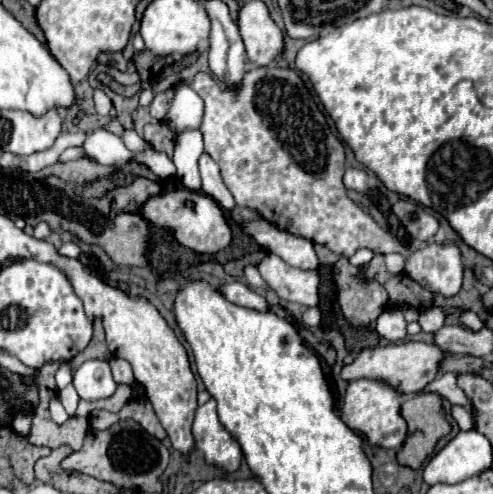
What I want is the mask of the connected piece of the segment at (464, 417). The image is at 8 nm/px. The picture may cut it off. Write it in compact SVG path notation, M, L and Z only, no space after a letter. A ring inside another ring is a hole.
M454 406L454 408L452 408L452 416L454 416L454 420L458 422L460 430L472 430L472 428L474 428L474 422L472 422L470 414L468 414L462 406Z

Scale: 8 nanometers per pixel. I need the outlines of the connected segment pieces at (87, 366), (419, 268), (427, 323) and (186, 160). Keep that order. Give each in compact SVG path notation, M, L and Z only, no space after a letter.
M88 360L74 372L74 388L86 402L110 398L118 384L112 378L106 360Z
M430 242L406 258L404 272L432 292L454 296L462 286L462 260L454 242Z
M432 306L432 308L420 312L418 322L420 322L420 326L422 326L422 331L432 334L444 326L445 319L444 308Z
M186 130L176 138L176 152L174 152L174 166L178 170L176 178L182 182L184 188L200 192L200 172L198 172L198 158L204 152L202 134L198 130Z

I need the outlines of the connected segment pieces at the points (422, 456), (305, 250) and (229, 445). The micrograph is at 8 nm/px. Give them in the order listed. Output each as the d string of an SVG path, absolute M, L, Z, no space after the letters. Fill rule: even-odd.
M416 394L402 402L402 416L408 422L408 438L398 452L398 462L420 468L432 454L436 442L450 432L440 394Z
M260 220L260 222L248 222L242 224L244 232L250 234L264 250L278 254L286 264L302 270L318 268L318 258L314 252L314 244L302 236L294 236L286 230L272 228L272 224Z
M208 400L198 406L194 426L192 426L196 448L204 454L210 466L224 472L236 472L242 460L240 444L226 432L216 414L216 400Z

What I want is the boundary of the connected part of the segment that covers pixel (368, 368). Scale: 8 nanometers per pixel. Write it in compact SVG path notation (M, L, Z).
M398 342L398 344L388 344L388 346L364 348L352 364L342 368L342 378L348 382L358 380L358 378L384 380L408 396L408 394L420 392L426 384L430 384L438 376L444 356L446 354L436 344L424 344L424 342Z

